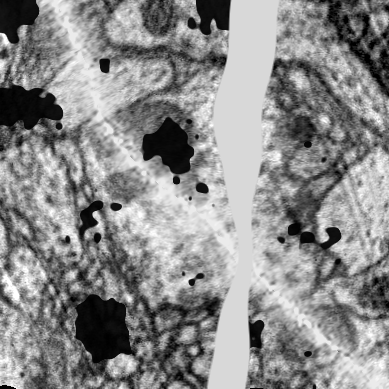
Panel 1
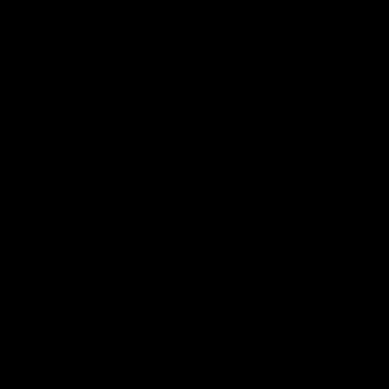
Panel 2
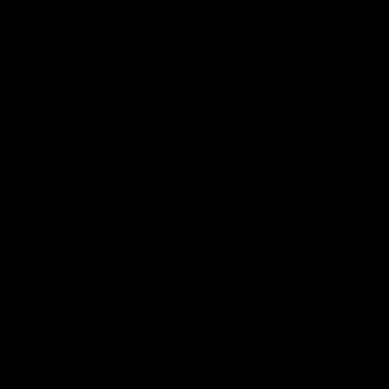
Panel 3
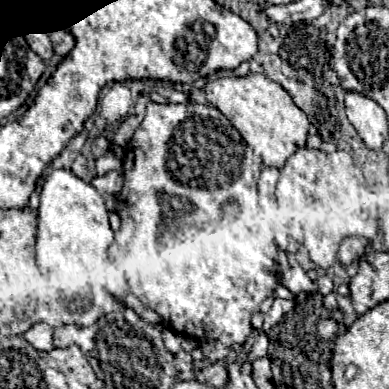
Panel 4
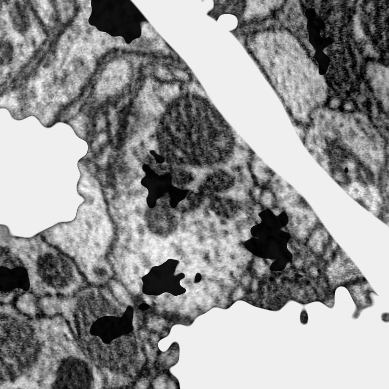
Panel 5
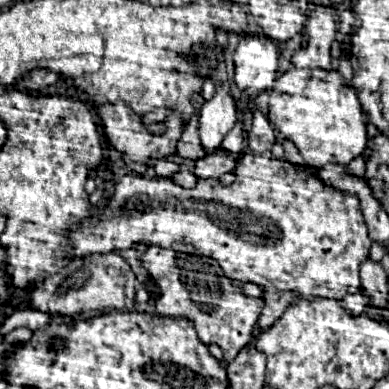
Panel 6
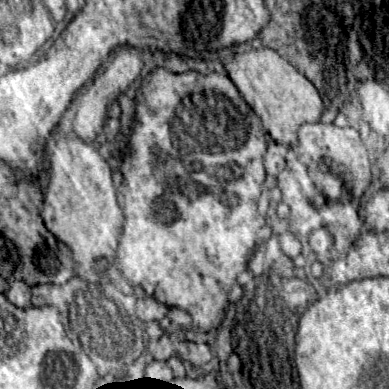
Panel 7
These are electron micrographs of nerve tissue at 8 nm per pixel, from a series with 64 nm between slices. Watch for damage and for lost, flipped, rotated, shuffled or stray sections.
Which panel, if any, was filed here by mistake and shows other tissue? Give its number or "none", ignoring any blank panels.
6

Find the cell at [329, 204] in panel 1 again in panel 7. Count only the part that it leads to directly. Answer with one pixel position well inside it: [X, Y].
[81, 210]

